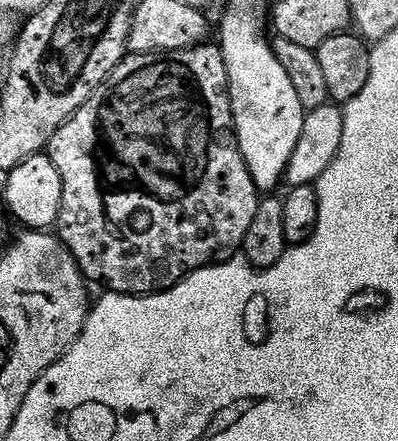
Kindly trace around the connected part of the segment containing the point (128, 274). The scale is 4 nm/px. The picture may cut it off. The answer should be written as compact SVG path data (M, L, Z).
M205 42L195 44L192 48L179 48L173 52L128 52L110 70L108 77L54 130L54 134L46 145L46 155L58 170L58 178L62 182L62 198L60 209L54 225L55 235L70 250L76 259L85 281L93 285L104 284L105 289L113 292L130 292L147 294L163 292L172 288L189 272L221 260L231 260L246 238L246 229L254 218L254 210L258 210L258 202L262 198L254 178L242 158L240 148L236 144L236 129L232 126L232 107L228 101L228 79L226 66L220 53L219 43Z

